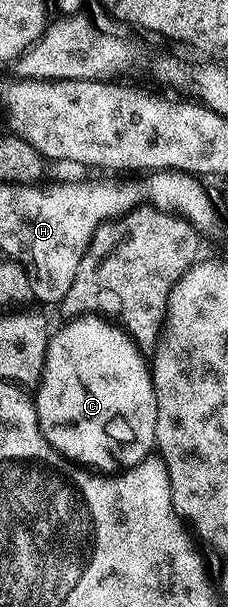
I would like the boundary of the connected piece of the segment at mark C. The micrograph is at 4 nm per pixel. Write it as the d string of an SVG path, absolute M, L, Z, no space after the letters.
M98 313L66 322L47 340L39 392L33 395L41 433L73 463L103 473L131 467L155 447L157 397L148 360L118 322Z

